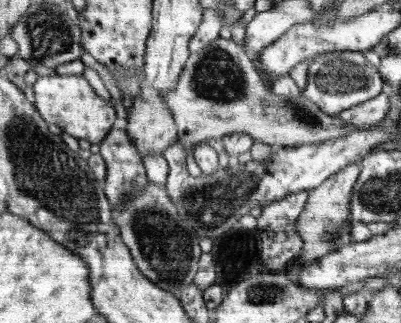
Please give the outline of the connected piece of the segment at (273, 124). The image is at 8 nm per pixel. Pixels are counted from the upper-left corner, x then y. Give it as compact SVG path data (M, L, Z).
M221 37L189 56L177 88L172 92L162 92L162 99L176 119L180 133L178 140L186 156L198 144L237 133L248 134L253 143L267 144L276 150L334 141L345 138L354 130L365 129L346 125L340 117L326 114L302 94L298 99L277 95L259 71L258 62L250 59L232 39Z

